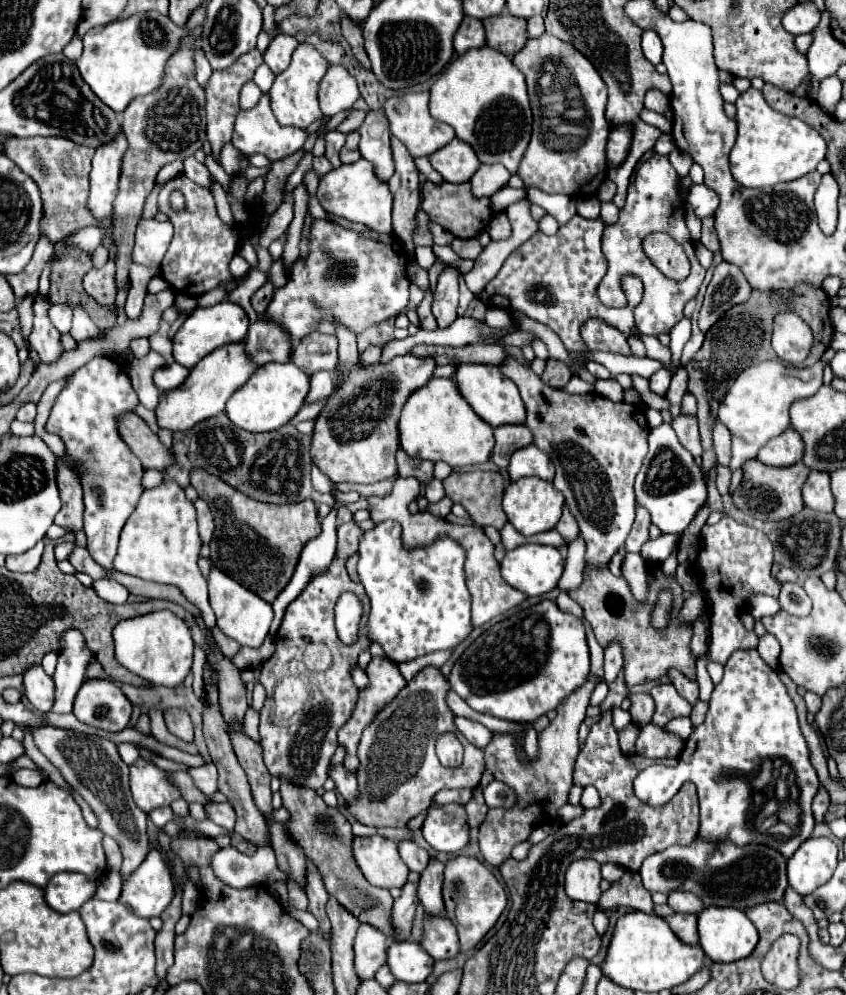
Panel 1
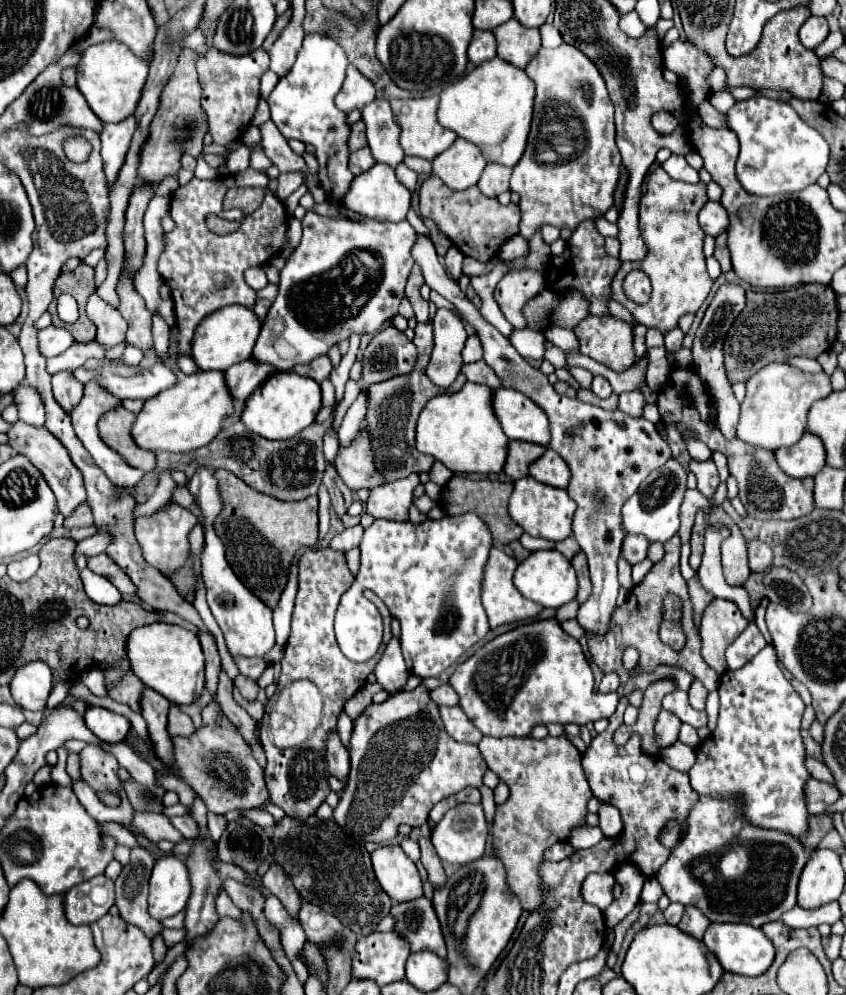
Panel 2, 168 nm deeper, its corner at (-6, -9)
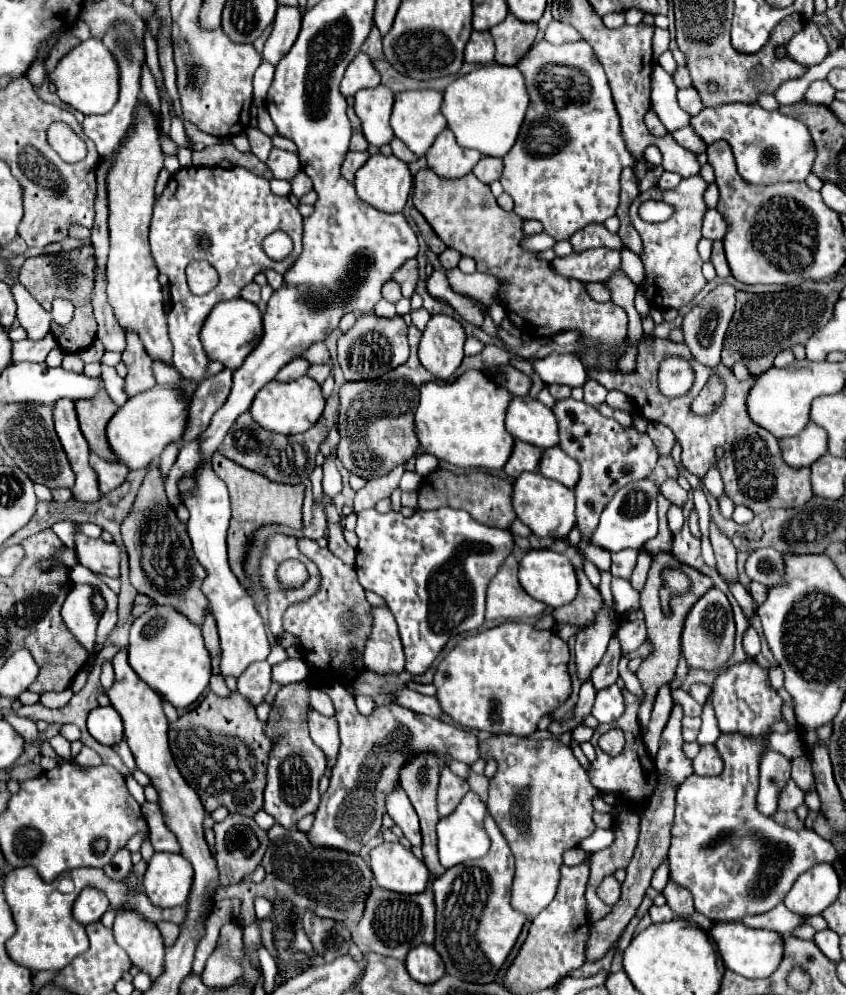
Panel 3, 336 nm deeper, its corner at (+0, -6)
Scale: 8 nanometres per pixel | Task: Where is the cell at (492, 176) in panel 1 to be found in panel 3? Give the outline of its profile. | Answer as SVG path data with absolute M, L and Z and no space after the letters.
M482 157L482 159L480 159L476 165L474 165L472 173L474 173L474 175L476 175L476 177L482 181L482 183L490 185L492 181L500 179L502 169L504 169L502 159L498 159L498 157Z

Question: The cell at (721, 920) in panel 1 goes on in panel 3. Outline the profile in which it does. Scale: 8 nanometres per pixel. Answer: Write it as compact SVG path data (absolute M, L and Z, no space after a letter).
M736 921L736 923L714 925L710 929L710 935L714 937L714 941L718 945L718 951L724 959L726 969L730 969L742 977L748 977L748 979L770 977L778 969L780 961L784 959L784 939L776 931L752 929L752 927L746 927L740 921Z

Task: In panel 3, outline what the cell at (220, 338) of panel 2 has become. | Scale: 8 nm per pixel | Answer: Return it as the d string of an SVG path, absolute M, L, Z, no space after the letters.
M240 297L218 303L208 315L206 325L202 327L202 333L200 333L200 341L206 349L206 355L212 361L222 361L232 371L244 363L250 351L258 345L260 337L262 337L262 311L258 309L258 305Z

